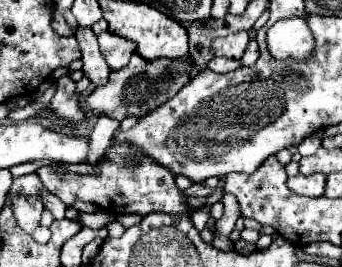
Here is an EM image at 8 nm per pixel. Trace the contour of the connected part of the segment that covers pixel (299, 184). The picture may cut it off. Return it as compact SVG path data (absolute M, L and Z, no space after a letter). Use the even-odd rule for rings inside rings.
M297 174L297 176L287 180L287 186L295 194L317 198L317 196L321 196L325 192L325 174L311 174L311 176Z

